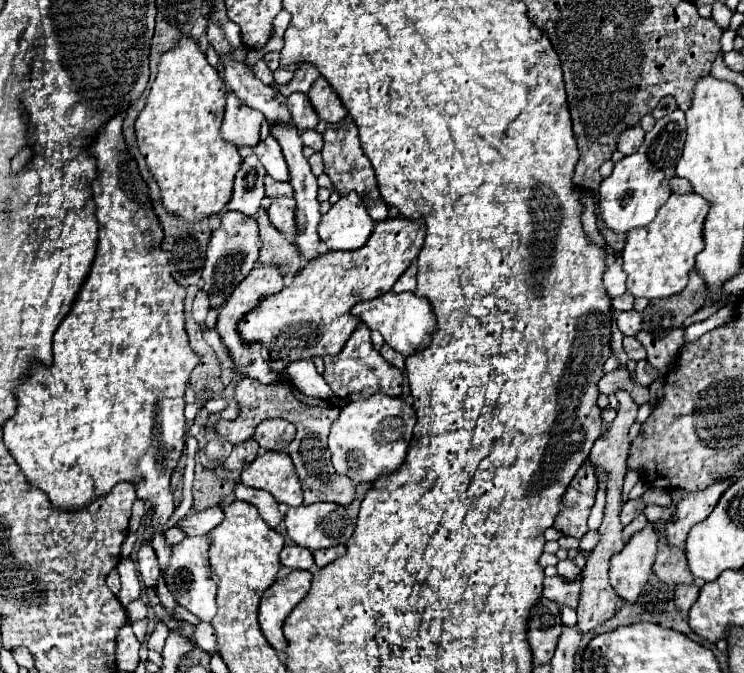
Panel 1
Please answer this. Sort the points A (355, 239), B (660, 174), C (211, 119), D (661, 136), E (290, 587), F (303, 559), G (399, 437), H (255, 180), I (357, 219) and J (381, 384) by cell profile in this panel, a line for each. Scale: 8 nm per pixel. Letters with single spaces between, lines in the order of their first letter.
A I
B D
C
E
F
G
H
J

